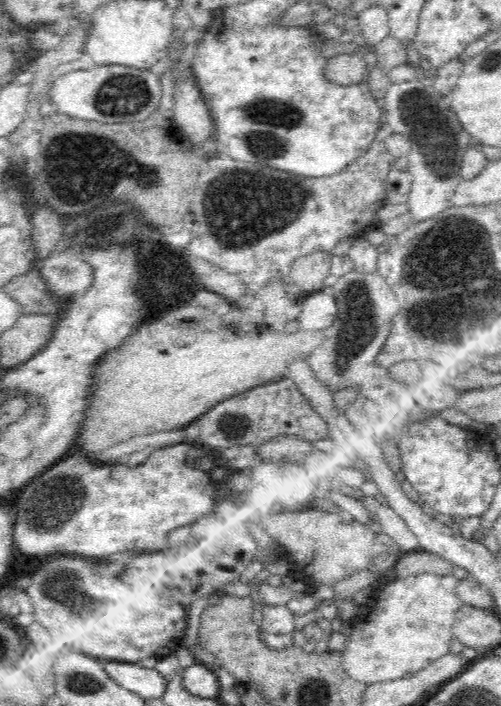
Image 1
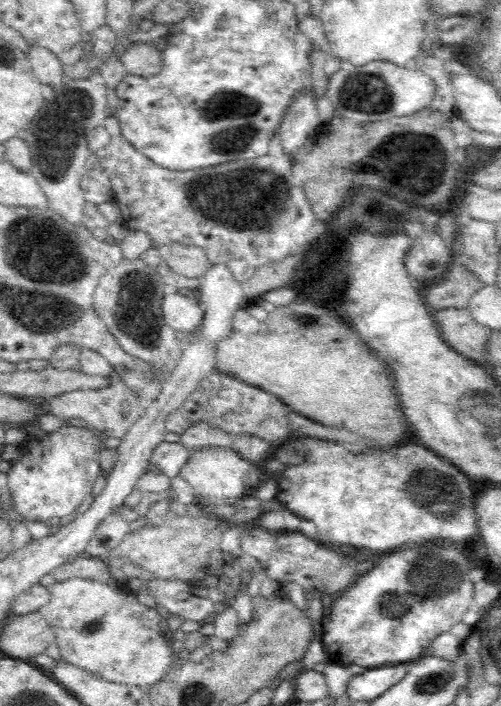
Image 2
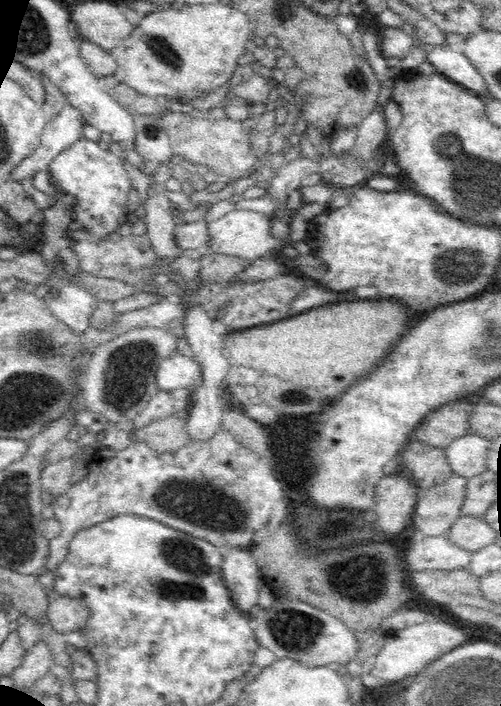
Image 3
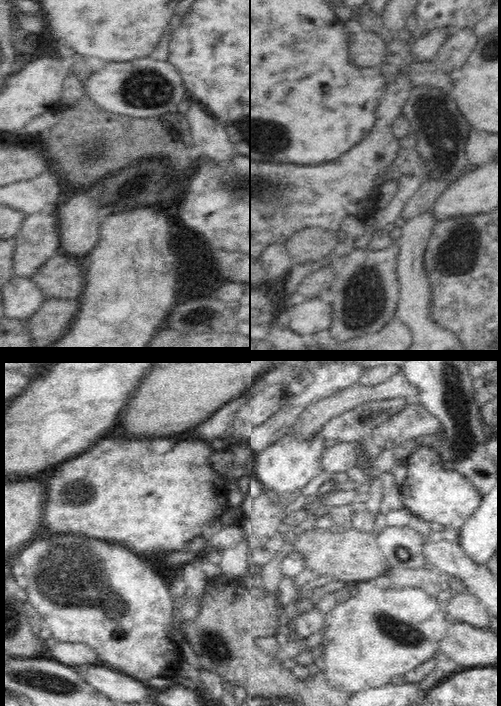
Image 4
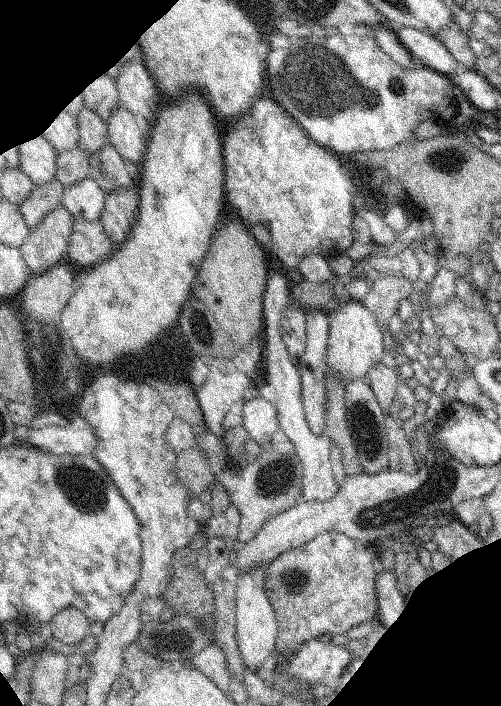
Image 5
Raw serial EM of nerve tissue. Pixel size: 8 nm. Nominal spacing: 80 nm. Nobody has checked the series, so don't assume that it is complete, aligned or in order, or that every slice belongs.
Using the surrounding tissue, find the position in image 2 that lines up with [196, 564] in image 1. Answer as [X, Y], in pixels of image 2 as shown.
[307, 572]

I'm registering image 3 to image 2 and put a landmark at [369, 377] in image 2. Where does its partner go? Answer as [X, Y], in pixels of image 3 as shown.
[372, 358]

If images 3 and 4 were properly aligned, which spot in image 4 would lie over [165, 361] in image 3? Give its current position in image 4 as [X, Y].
[328, 322]

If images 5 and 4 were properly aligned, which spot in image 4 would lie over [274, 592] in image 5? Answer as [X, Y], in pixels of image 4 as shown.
[457, 235]

